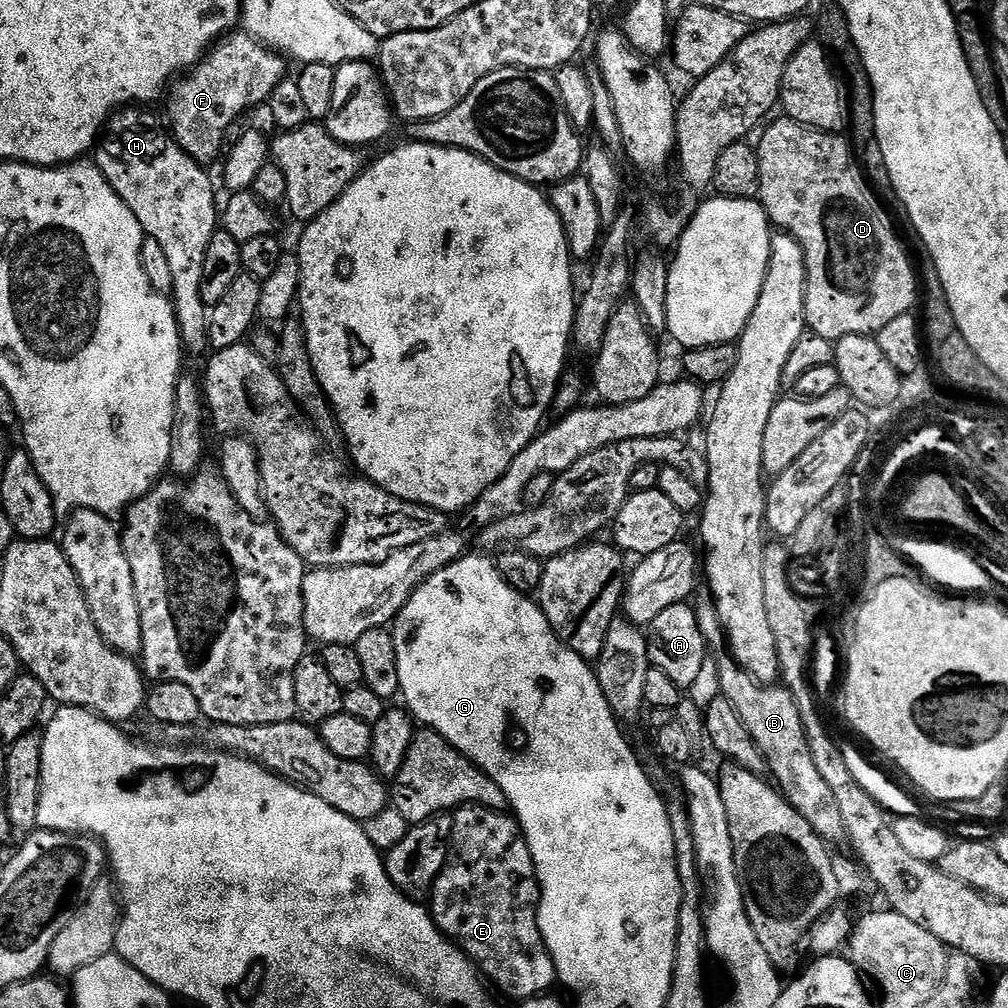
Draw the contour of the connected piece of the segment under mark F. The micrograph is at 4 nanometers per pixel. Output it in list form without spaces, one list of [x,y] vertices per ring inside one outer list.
[[[233,30],[213,44],[204,59],[175,85],[172,101],[171,96],[167,101],[167,123],[182,150],[198,163],[211,165],[220,148],[222,152],[225,147],[224,132],[241,119],[240,115],[251,104],[263,105],[269,101],[272,91],[286,79],[284,63],[281,53],[243,30]]]

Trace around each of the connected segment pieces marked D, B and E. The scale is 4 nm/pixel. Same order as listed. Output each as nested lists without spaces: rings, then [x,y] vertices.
[[[773,119],[760,132],[760,142],[755,145],[760,163],[758,203],[766,210],[769,221],[777,229],[795,238],[804,251],[804,323],[807,331],[822,334],[822,338],[833,342],[847,336],[875,337],[882,326],[894,322],[894,318],[902,314],[912,312],[915,304],[917,307],[916,272],[908,261],[908,252],[904,249],[903,242],[896,237],[887,210],[868,189],[868,184],[856,165],[856,156],[852,153],[853,145],[847,139],[844,141],[843,135],[808,128],[797,120],[779,119]]]
[[[724,654],[721,660],[715,661],[715,666],[720,676],[720,694],[728,699],[734,710],[738,710],[742,726],[750,730],[750,738],[754,738],[758,750],[762,750],[762,758],[768,764],[768,772],[775,787],[783,792],[798,814],[810,822],[819,836],[832,842],[836,835],[839,837],[843,833],[842,814],[838,814],[833,791],[830,786],[826,786],[822,774],[818,774],[818,766],[814,766],[806,730],[802,726],[802,714],[798,714],[798,702],[794,702],[788,689],[783,686],[761,684],[755,676],[744,671],[731,655]]]
[[[464,804],[455,809],[448,857],[432,887],[430,911],[441,934],[461,948],[487,979],[488,976],[492,979],[493,989],[501,988],[510,999],[523,1002],[551,993],[552,987],[557,987],[556,967],[538,926],[540,883],[534,858],[515,815],[495,812],[477,804]]]

